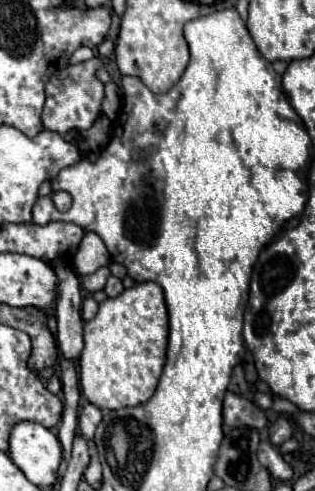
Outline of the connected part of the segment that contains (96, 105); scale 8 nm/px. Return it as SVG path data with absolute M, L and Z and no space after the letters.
M98 58L68 66L54 74L48 84L46 84L46 104L42 112L42 124L46 130L54 130L58 134L66 134L74 128L86 130L94 124L94 120L100 114L102 108L102 96L104 96L104 86L96 78L96 70L102 68L102 62Z

